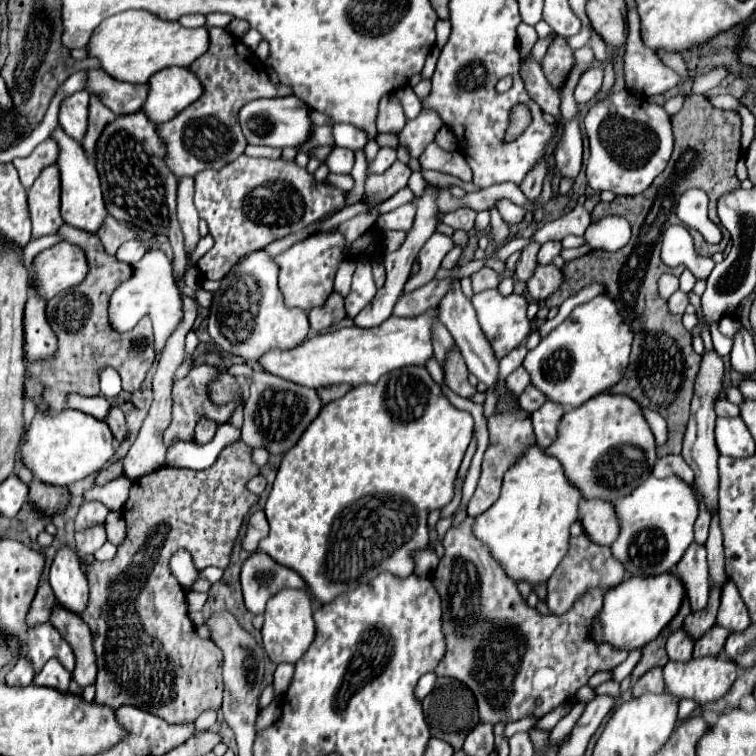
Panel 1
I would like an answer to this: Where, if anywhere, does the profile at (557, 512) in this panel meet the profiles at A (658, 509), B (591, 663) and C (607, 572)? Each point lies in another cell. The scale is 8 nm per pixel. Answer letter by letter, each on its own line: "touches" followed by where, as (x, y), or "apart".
A: apart
B: touches (491, 553)
C: touches (561, 560)

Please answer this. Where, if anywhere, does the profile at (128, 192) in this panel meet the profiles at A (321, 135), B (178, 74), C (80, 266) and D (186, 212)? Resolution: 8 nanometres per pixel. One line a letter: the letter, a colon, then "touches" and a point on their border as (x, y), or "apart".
A: apart
B: touches (148, 118)
C: apart
D: touches (178, 220)

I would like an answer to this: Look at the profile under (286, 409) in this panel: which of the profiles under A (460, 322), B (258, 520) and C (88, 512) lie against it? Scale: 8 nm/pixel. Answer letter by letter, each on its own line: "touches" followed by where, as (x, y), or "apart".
A: apart
B: apart
C: apart

